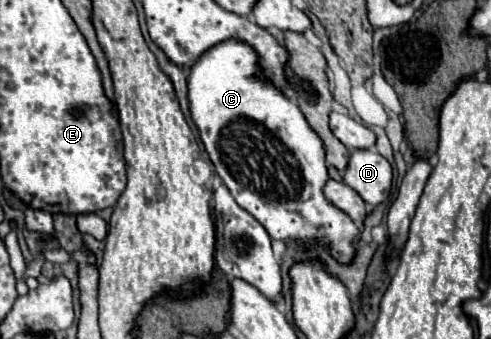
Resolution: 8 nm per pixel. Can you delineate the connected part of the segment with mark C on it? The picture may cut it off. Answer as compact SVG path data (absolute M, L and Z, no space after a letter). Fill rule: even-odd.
M228 39L202 53L190 67L188 101L192 121L200 131L202 143L216 167L216 173L222 177L236 203L254 215L272 239L306 243L308 239L318 239L318 229L324 227L324 241L330 243L332 255L340 263L354 259L354 239L360 235L360 231L350 217L346 217L346 213L342 213L338 207L330 205L322 193L324 183L328 181L324 145L306 123L298 105L292 103L272 81L262 77L258 53L254 53L252 45L246 41Z

